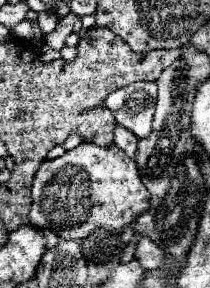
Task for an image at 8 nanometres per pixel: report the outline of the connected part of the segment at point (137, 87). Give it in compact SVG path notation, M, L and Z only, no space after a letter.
M151 81L131 83L105 99L105 105L115 113L115 121L135 133L139 139L151 133L157 85Z

